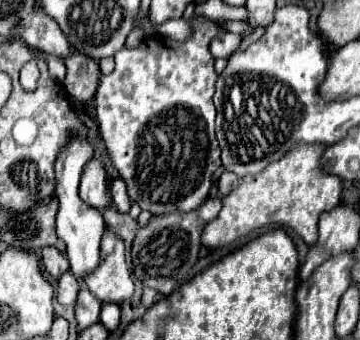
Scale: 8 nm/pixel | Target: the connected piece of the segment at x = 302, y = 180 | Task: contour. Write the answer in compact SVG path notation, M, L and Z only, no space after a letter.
M315 144L299 146L287 152L287 156L283 156L281 160L267 166L263 172L243 176L239 180L239 186L221 198L221 212L203 230L201 244L209 250L223 248L239 236L247 236L253 228L257 228L257 216L261 216L257 214L257 210L275 210L269 216L269 222L291 226L307 246L313 246L321 212L333 210L339 204L341 196L341 180L337 176L323 176L323 172L319 172L319 152L323 152L323 148Z

